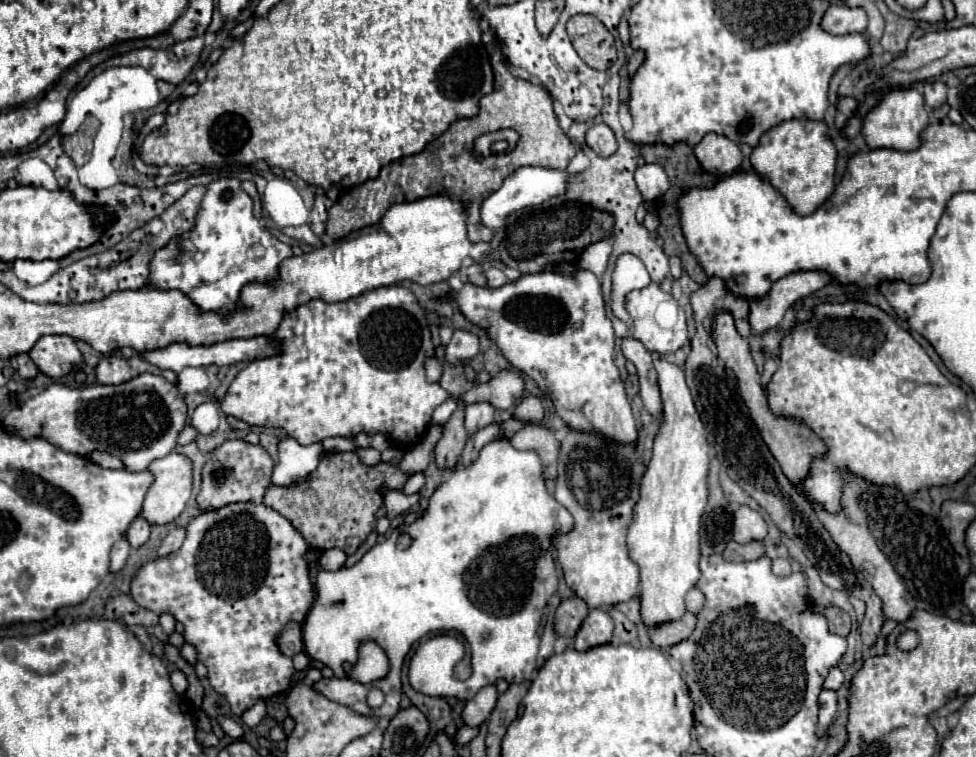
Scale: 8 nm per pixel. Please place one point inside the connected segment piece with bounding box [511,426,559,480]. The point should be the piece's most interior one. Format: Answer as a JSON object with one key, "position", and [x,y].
{"position":[536,438]}

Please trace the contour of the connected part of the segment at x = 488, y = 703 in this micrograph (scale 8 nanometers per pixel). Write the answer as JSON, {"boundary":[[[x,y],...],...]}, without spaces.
{"boundary":[[[485,686],[481,688],[471,700],[467,700],[465,704],[465,710],[463,710],[463,720],[469,724],[469,726],[479,726],[483,724],[491,710],[495,708],[497,704],[497,698],[499,698],[499,692],[495,686]]]}

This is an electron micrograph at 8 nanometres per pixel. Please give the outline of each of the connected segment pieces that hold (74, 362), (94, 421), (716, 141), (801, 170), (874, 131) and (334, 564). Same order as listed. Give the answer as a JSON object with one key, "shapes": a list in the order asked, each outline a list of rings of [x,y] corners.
{"shapes":[[[[41,336],[29,356],[51,378],[61,378],[83,364],[83,356],[71,336]]],[[[139,374],[119,386],[81,386],[69,388],[61,382],[51,384],[41,394],[17,404],[1,422],[1,426],[19,432],[21,436],[43,436],[61,450],[89,456],[93,450],[105,450],[121,458],[127,470],[141,472],[153,460],[167,456],[177,434],[187,422],[185,396],[175,384],[163,376]]],[[[707,134],[697,146],[695,156],[701,164],[701,168],[715,176],[727,176],[733,170],[739,168],[743,156],[739,146],[719,134]]],[[[789,120],[771,128],[751,154],[751,164],[759,176],[765,176],[787,200],[795,212],[815,212],[835,192],[837,150],[823,120]]],[[[893,88],[885,92],[879,102],[863,118],[863,136],[869,148],[893,148],[893,150],[915,150],[919,146],[919,134],[927,126],[929,114],[925,108],[923,94],[915,88]]],[[[331,548],[331,550],[325,550],[319,558],[319,564],[323,570],[339,570],[347,560],[347,554],[339,548]]]]}

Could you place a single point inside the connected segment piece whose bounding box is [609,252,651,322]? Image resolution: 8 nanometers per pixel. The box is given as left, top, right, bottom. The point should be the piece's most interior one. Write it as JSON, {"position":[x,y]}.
{"position":[629,273]}

